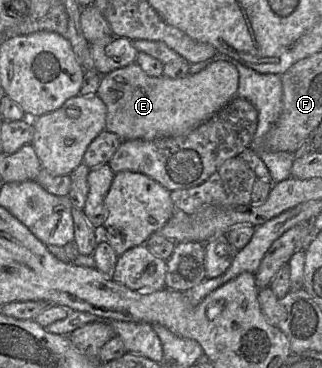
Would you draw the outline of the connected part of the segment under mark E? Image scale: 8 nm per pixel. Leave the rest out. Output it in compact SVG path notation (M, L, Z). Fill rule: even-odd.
M222 60L181 79L164 75L151 77L133 63L102 75L96 95L107 108L106 131L116 134L122 141L156 140L184 136L197 129L237 97L238 87L237 68Z

